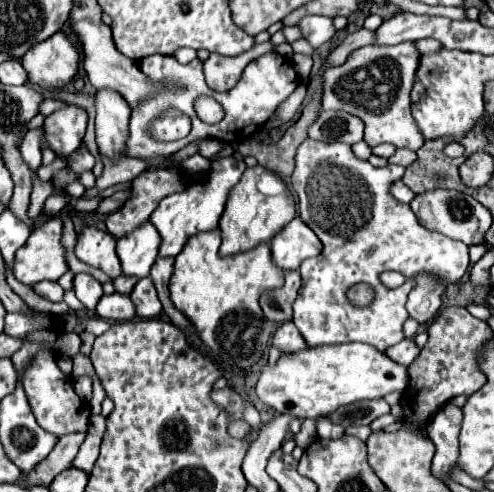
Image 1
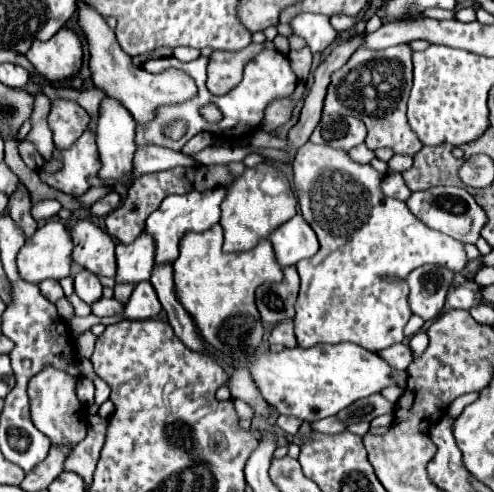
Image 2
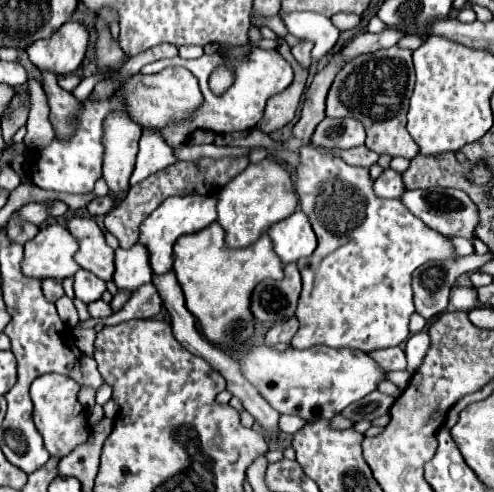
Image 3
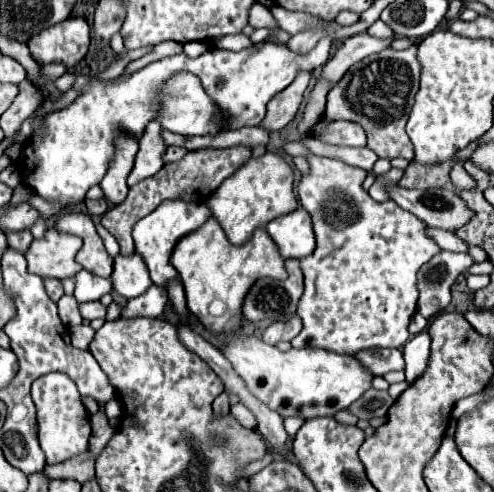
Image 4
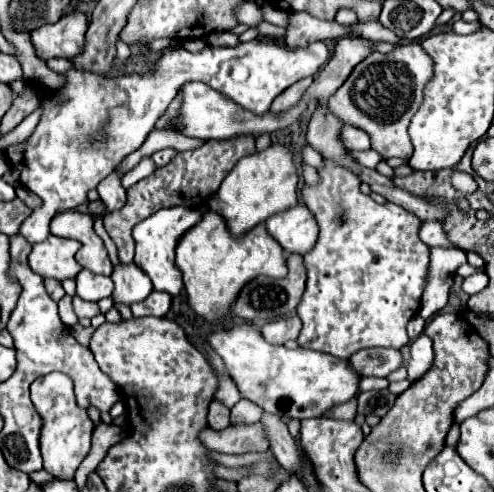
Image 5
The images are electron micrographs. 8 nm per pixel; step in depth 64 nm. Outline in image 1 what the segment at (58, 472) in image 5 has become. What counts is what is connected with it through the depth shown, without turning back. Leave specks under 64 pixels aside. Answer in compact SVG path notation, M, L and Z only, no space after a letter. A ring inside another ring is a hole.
M40 352L32 366L24 374L24 390L32 408L32 414L36 422L40 424L42 430L54 434L56 438L72 432L86 432L88 430L88 418L90 418L90 408L84 404L78 394L74 392L74 382L68 374L64 374L56 358L50 352Z

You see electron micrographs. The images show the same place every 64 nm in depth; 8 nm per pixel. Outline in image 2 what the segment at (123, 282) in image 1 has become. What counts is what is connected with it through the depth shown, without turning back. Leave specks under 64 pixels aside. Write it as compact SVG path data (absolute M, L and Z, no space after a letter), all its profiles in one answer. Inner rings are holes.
M116 284L116 286L114 286L114 298L116 298L118 302L126 304L128 298L130 298L130 294L132 294L132 290L134 290L132 284Z

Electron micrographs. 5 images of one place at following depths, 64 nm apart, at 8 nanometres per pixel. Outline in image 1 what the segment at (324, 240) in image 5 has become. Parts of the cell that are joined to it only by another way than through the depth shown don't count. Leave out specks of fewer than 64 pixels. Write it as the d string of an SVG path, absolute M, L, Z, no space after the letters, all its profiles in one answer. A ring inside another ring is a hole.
M304 140L296 154L296 168L292 174L292 188L298 194L300 218L314 230L314 234L324 244L322 252L316 258L308 258L300 264L302 288L294 302L294 326L302 334L308 346L320 344L344 344L344 342L364 342L372 344L376 350L384 352L388 346L404 340L402 324L408 318L406 298L412 290L410 278L416 272L450 272L450 282L456 282L464 276L470 258L468 246L452 240L440 232L424 228L408 204L398 202L390 192L390 184L400 180L404 174L402 166L388 164L384 168L374 168L370 162L358 160L352 154L348 144L326 144L316 140ZM386 270L396 270L406 276L406 282L398 288L386 288L380 282L380 274ZM354 284L368 284L374 290L374 300L368 306L354 306L348 300L348 290Z

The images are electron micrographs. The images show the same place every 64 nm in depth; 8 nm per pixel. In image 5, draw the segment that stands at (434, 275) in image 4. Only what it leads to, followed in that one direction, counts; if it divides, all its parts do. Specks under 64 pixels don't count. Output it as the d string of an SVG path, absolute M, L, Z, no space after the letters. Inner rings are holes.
M430 248L430 270L428 284L424 288L420 316L424 320L432 318L448 302L448 288L452 286L456 268L466 262L466 254L456 248Z

